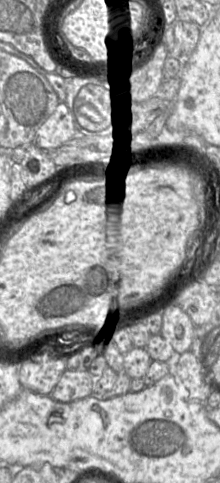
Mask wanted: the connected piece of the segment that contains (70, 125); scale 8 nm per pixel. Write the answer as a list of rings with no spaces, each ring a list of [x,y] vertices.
[[[60,101],[55,111],[38,129],[33,144],[43,150],[52,150],[79,136],[87,135],[78,134],[73,113]]]

